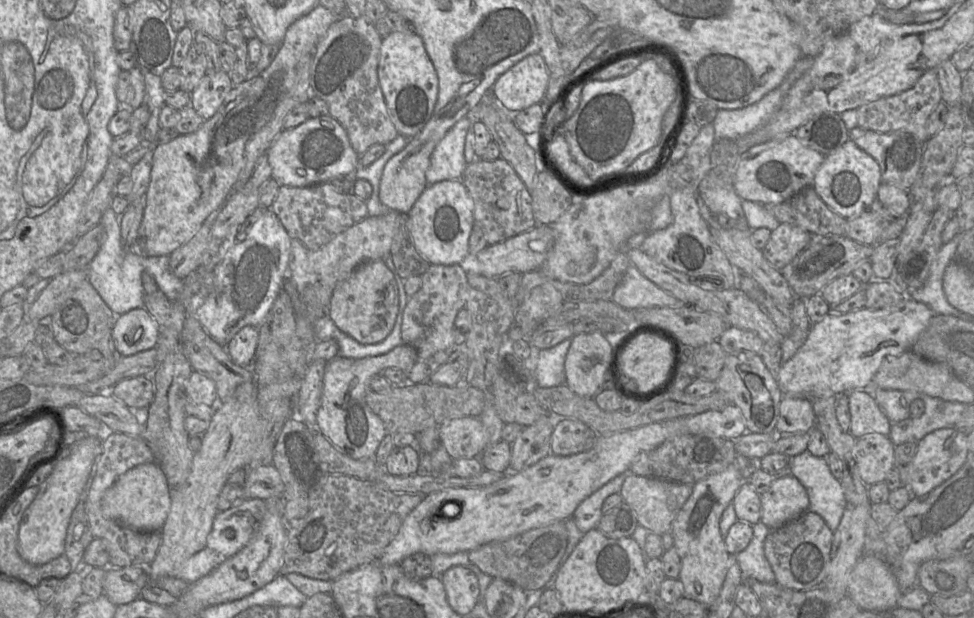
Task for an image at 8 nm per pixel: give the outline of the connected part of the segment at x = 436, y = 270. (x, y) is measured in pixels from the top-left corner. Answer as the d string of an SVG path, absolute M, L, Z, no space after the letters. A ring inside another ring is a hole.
M431 264L421 277L421 287L415 294L408 297L401 324L403 343L413 347L417 353L416 363L407 374L411 383L427 382L431 374L445 363L450 354L458 347L454 339L454 320L458 312L465 306L468 294L467 273L459 264Z

